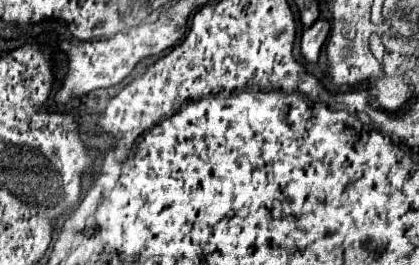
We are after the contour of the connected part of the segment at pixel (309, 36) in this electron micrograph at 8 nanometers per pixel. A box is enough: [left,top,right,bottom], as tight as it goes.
[301,18,331,62]

